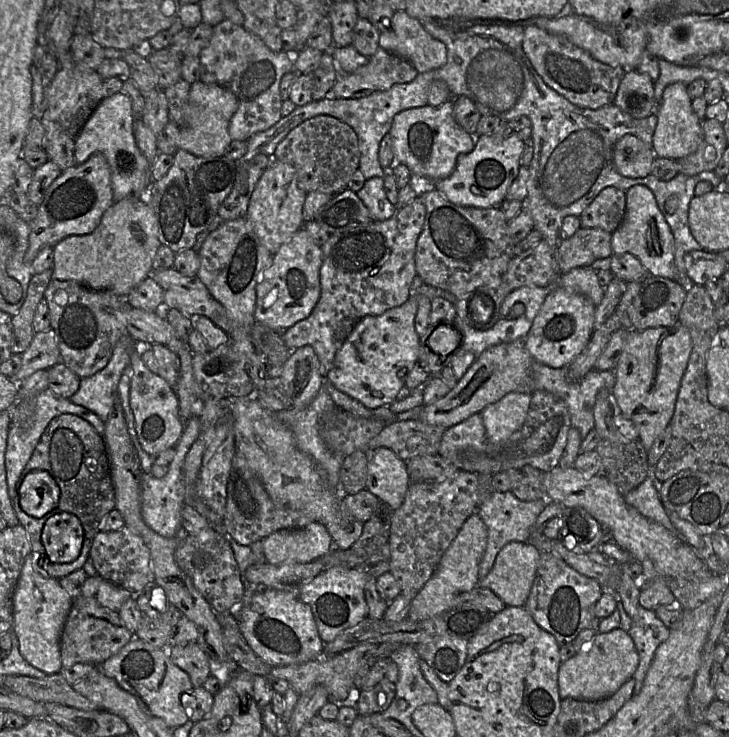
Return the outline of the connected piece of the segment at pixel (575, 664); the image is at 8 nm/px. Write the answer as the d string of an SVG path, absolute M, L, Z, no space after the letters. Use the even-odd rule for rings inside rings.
M621 628L606 633L597 632L586 648L582 647L580 652L561 662L558 671L560 697L584 701L608 698L633 677L638 662L639 655L628 632Z

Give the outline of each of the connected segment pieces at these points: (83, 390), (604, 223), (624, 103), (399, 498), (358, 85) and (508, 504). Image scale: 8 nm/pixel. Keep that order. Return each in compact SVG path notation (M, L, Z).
M127 333L117 342L107 365L92 376L80 380L79 389L69 399L94 412L106 422L117 398L120 376L131 364L137 342Z
M606 187L579 216L580 223L584 228L599 228L613 233L621 224L625 210L625 191Z
M625 70L613 104L637 119L656 113L654 81L648 74Z
M380 447L369 453L366 490L395 511L402 505L409 484L406 463L392 450Z
M379 47L369 62L353 73L340 74L329 96L357 99L377 91L388 90L395 84L409 83L418 75L406 59Z
M492 491L487 500L480 504L477 514L487 527L487 545L479 565L478 581L483 579L494 565L499 551L509 542L527 543L538 515L553 500L547 498L522 501L512 491Z

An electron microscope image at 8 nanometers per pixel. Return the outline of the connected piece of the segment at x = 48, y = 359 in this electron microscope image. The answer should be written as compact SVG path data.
M52 329L35 333L31 344L22 353L21 367L12 377L16 383L21 383L40 369L48 369L61 362L56 334Z

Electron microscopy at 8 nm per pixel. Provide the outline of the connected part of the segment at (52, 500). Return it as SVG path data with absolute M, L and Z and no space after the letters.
M34 471L22 480L18 497L20 506L26 514L41 518L57 507L60 488L47 471Z

